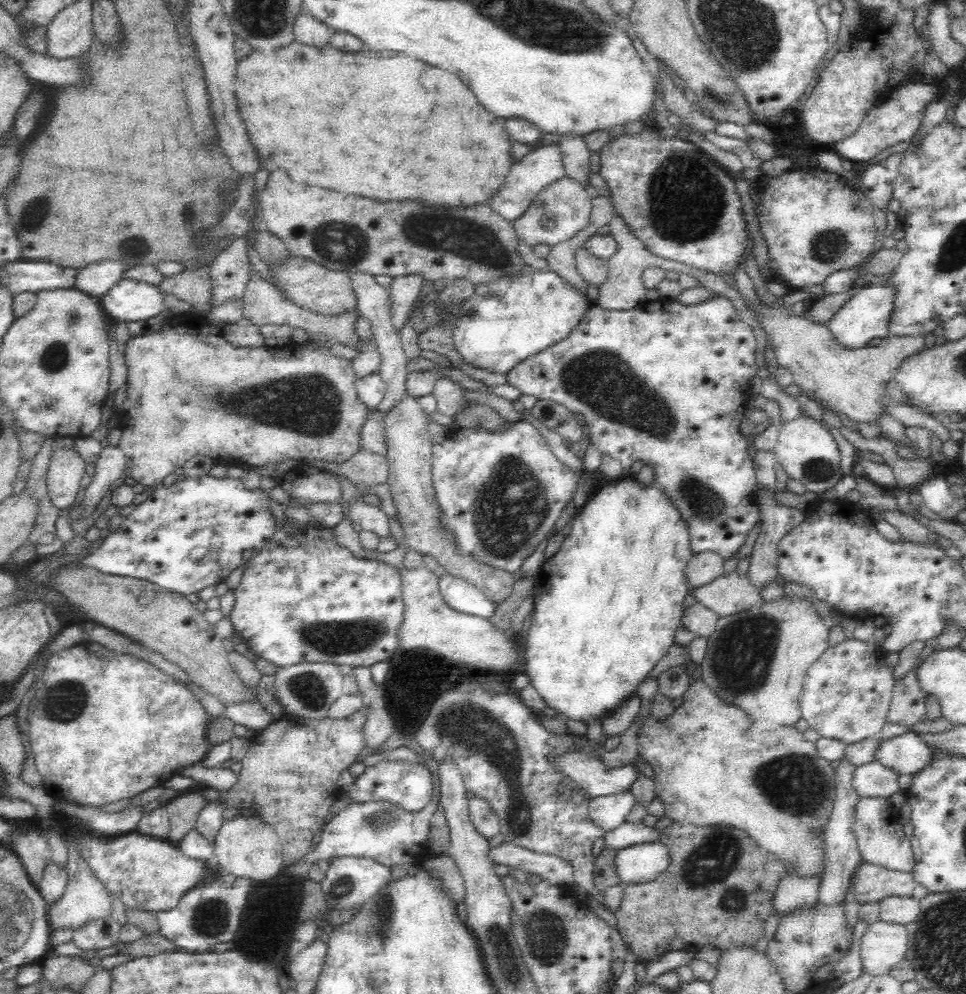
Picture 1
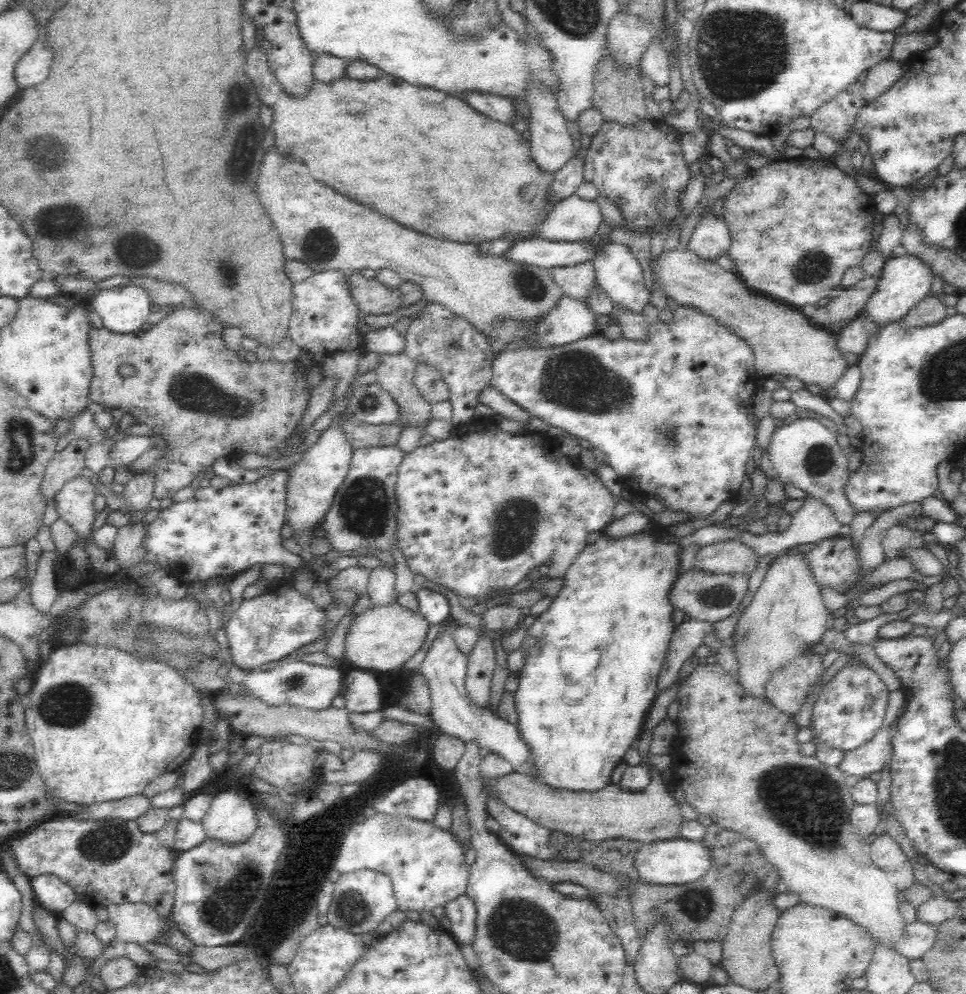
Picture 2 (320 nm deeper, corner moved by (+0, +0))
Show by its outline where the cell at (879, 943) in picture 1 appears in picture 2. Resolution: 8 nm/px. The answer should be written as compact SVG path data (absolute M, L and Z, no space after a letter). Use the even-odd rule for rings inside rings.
M921 920L908 922L907 937L896 944L894 949L908 960L922 959L934 948L937 941L937 927Z

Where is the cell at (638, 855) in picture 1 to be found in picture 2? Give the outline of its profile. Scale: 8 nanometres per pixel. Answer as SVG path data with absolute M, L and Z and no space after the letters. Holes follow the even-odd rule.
M682 838L656 841L655 843L644 843L636 853L634 871L643 882L655 882L658 885L681 885L693 883L701 879L713 860L709 848L704 846L702 841L692 841Z

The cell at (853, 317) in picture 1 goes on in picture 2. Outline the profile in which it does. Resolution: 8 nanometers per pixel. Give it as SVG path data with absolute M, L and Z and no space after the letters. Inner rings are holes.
M912 254L888 258L884 270L879 277L874 294L868 299L861 314L869 316L877 325L888 324L892 320L898 320L908 314L908 311L924 300L932 288L934 271L926 265L926 262Z

